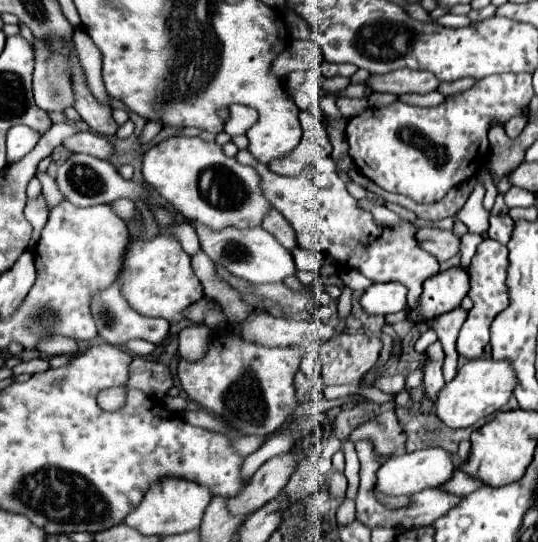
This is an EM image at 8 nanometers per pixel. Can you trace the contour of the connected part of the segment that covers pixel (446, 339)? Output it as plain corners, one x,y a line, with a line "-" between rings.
457,307
437,318
424,323
427,327
435,329
439,341
445,352
445,362
443,362
443,378
445,382
451,382
457,374
457,354
456,340
463,322
467,318
468,311
462,307

